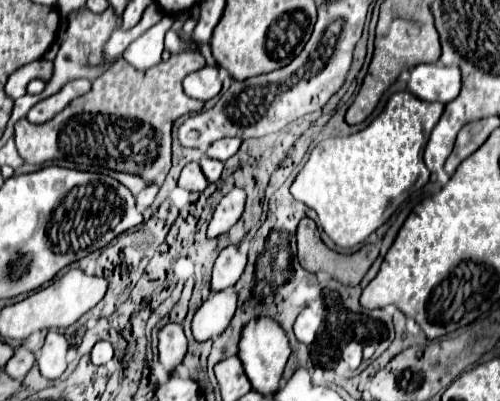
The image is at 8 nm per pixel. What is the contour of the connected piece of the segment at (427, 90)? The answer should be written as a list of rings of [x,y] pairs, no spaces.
[[[421,63],[411,69],[411,79],[407,83],[407,91],[411,91],[415,97],[423,101],[439,101],[439,103],[449,103],[451,99],[455,99],[459,95],[459,89],[461,89],[461,71],[455,65],[445,67],[437,63]]]

